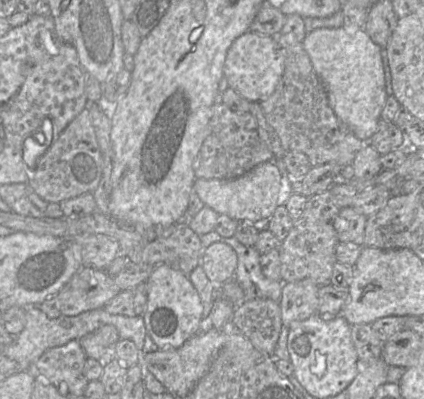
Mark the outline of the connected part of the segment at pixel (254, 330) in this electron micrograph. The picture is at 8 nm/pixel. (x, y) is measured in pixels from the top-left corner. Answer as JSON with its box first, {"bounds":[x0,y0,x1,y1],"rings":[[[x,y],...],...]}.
{"bounds":[231,298,283,356],"rings":[[[254,298],[235,308],[231,320],[259,351],[273,356],[283,327],[279,302]]]}

